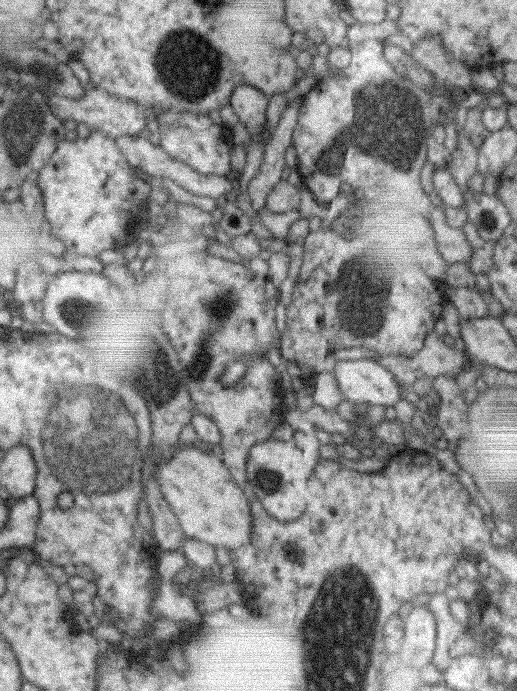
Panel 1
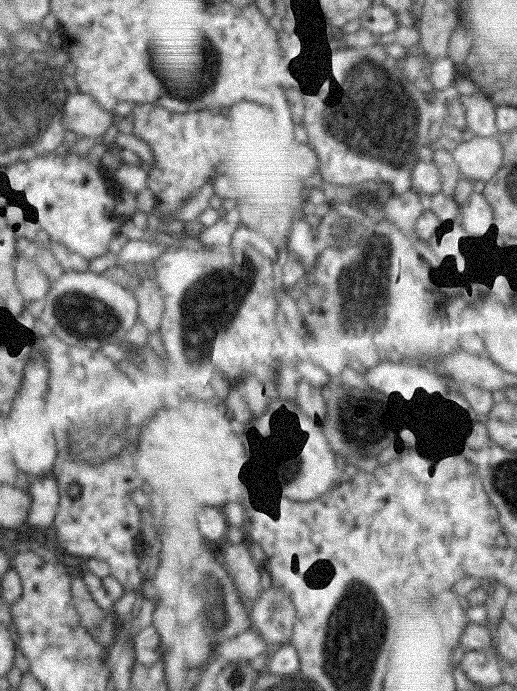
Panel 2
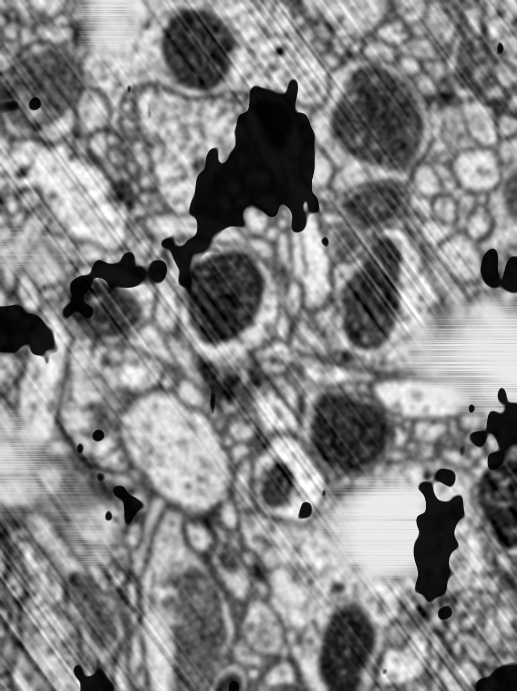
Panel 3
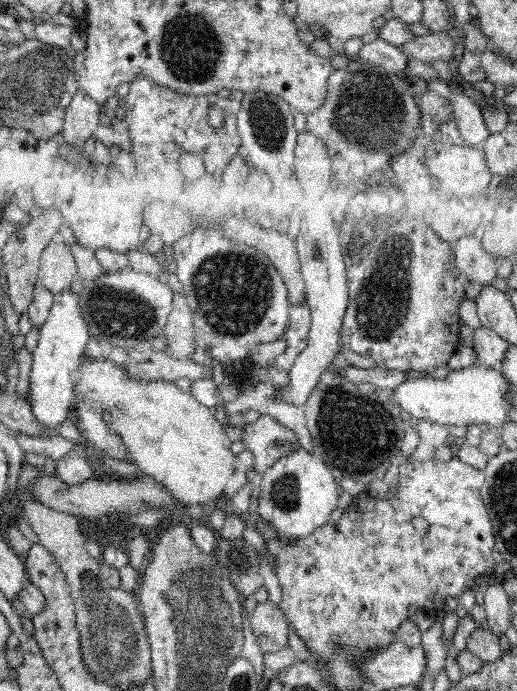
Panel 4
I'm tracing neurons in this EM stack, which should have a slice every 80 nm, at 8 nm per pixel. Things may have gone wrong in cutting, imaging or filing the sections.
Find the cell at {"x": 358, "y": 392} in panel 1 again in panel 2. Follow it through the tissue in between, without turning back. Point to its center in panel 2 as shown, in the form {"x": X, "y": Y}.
{"x": 409, "y": 384}

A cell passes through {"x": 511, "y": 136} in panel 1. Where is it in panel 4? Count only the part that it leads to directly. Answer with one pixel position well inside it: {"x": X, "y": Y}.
{"x": 462, "y": 168}

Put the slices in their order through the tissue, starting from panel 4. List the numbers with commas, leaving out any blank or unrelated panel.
4, 3, 2, 1

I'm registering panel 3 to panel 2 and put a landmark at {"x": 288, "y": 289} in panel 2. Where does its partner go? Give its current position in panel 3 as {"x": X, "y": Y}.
{"x": 292, "y": 300}

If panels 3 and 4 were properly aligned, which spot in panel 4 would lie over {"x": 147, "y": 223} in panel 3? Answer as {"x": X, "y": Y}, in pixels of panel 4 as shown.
{"x": 156, "y": 222}

